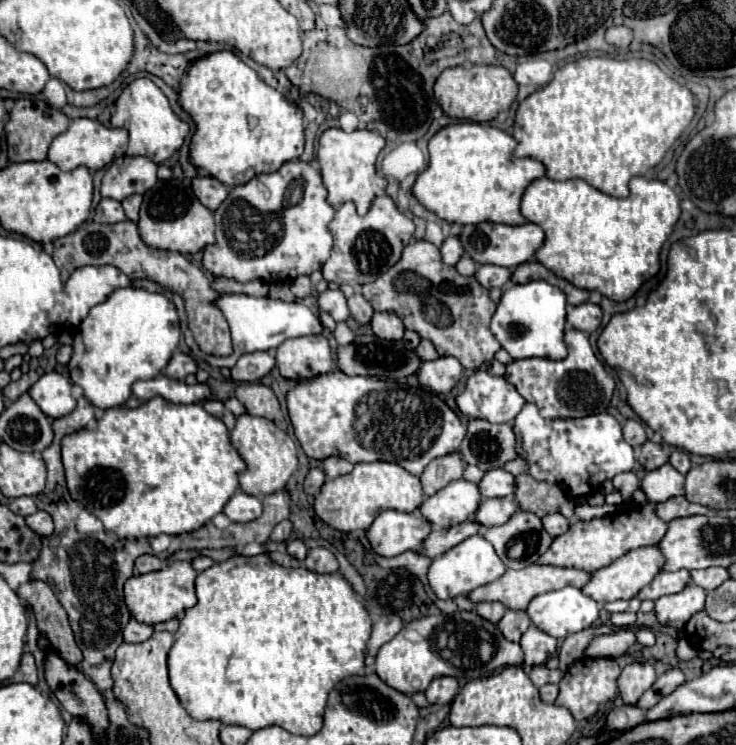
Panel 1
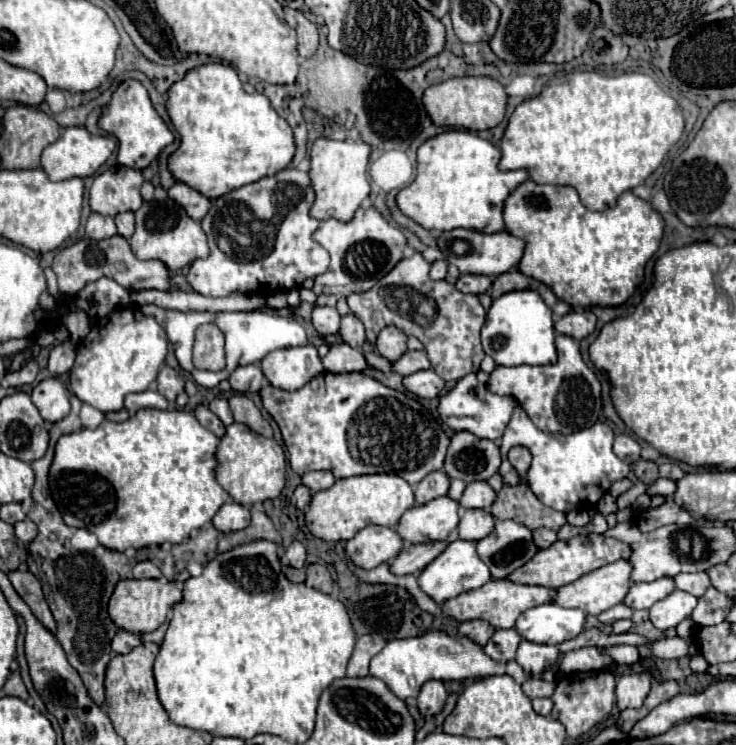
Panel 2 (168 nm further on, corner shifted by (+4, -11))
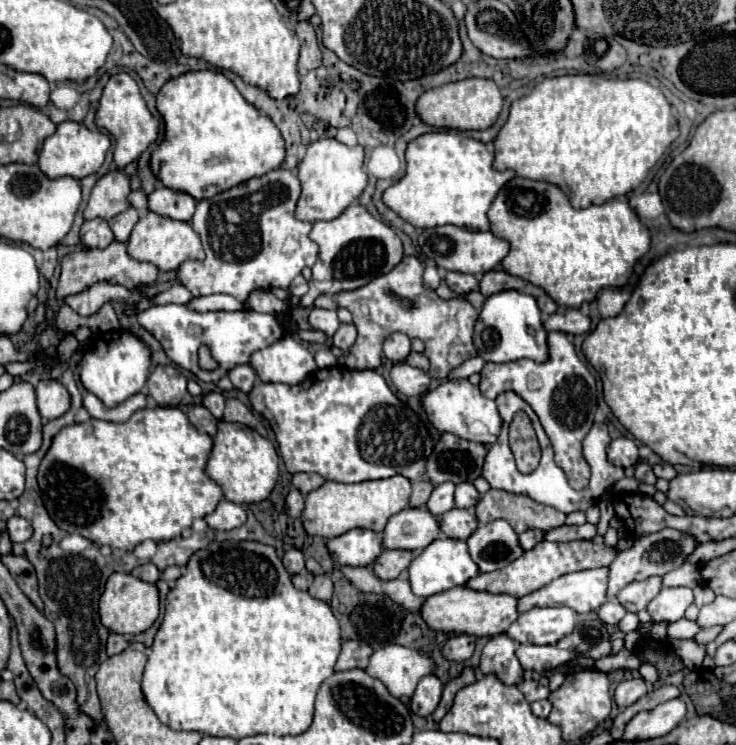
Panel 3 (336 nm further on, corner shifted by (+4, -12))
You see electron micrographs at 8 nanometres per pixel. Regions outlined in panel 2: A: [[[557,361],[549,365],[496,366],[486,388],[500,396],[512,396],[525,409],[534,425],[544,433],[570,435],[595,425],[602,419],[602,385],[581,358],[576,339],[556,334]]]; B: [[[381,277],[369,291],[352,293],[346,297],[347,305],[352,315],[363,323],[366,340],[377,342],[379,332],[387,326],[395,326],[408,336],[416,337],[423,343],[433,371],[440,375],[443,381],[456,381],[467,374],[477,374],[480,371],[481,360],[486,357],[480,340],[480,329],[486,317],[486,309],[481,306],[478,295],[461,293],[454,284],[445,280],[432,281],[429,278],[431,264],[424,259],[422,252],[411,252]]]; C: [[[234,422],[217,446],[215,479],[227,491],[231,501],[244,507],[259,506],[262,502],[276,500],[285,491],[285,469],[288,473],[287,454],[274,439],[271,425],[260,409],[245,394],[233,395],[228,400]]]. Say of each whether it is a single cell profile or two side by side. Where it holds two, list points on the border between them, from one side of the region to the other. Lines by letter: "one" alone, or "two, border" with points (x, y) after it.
A: one
B: one
C: two, border (234, 422), (244, 423), (259, 434), (272, 438)

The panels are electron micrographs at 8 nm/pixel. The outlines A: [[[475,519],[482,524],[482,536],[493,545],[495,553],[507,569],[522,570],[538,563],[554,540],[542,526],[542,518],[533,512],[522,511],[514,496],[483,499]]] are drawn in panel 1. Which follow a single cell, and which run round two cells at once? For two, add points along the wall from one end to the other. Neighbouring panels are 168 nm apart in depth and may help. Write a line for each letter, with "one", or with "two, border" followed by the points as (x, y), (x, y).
A: two, border (520, 510), (502, 524), (492, 525), (483, 529)

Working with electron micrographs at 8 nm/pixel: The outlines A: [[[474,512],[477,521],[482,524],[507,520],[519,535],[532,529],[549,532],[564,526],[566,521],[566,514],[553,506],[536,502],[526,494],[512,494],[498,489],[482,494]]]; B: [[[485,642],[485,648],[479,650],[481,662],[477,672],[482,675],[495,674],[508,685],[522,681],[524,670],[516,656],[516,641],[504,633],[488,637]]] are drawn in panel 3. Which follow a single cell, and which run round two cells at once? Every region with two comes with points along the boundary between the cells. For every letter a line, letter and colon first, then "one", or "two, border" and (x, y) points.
A: one
B: one

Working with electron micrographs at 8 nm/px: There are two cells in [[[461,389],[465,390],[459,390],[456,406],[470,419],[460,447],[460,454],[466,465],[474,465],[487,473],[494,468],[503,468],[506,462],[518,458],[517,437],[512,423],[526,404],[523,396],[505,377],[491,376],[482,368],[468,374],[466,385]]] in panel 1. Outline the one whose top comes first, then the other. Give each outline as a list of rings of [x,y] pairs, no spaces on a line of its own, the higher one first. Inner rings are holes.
[[[480,368],[468,374],[466,385],[463,385],[456,396],[457,408],[469,419],[487,420],[492,423],[514,423],[518,413],[521,412],[526,401],[517,392],[513,384],[507,382],[505,377],[491,376],[489,372]]]
[[[470,419],[460,454],[466,465],[474,465],[486,473],[494,468],[503,468],[506,462],[518,458],[517,437],[512,423]]]

